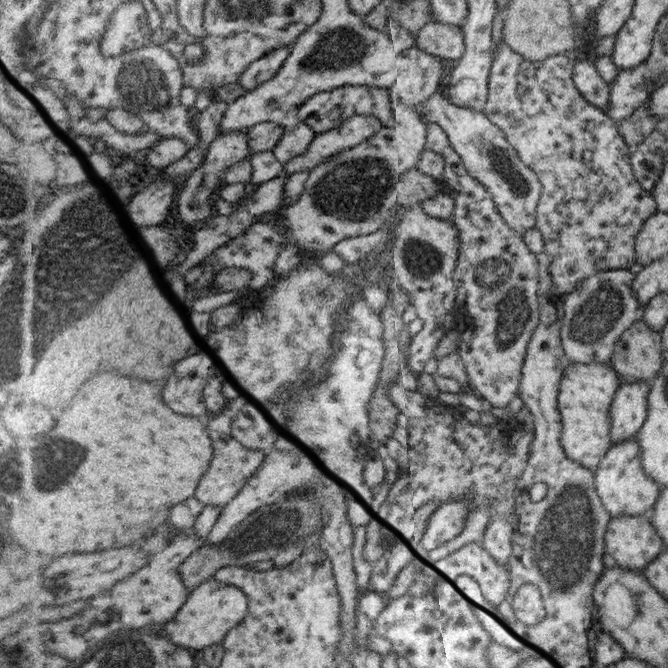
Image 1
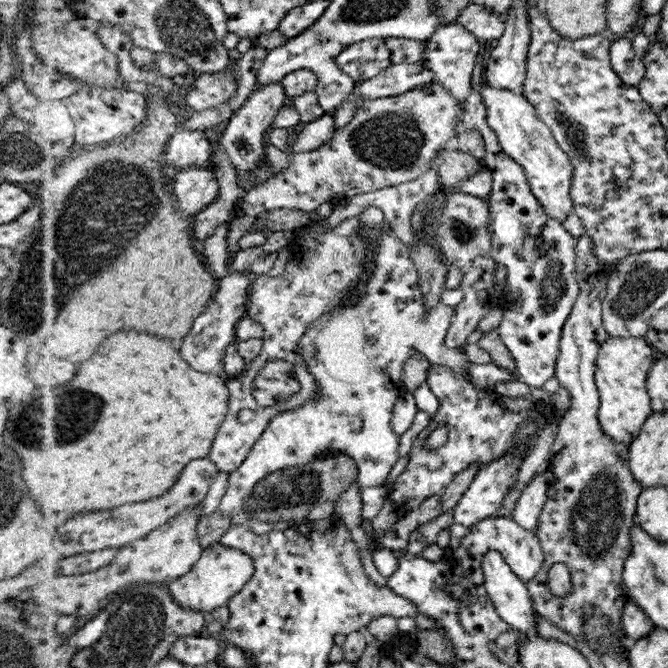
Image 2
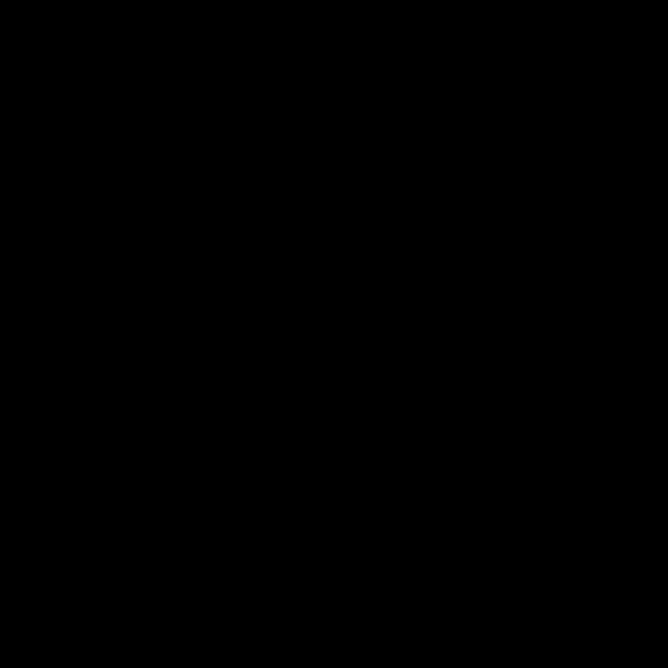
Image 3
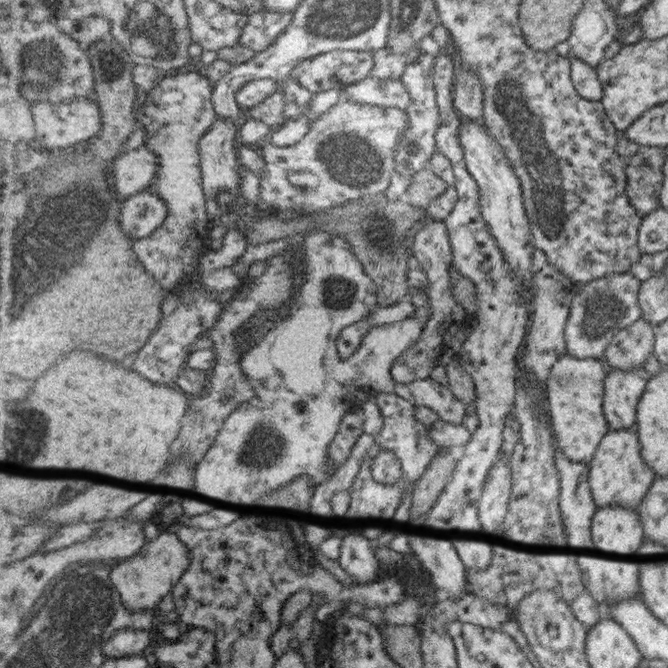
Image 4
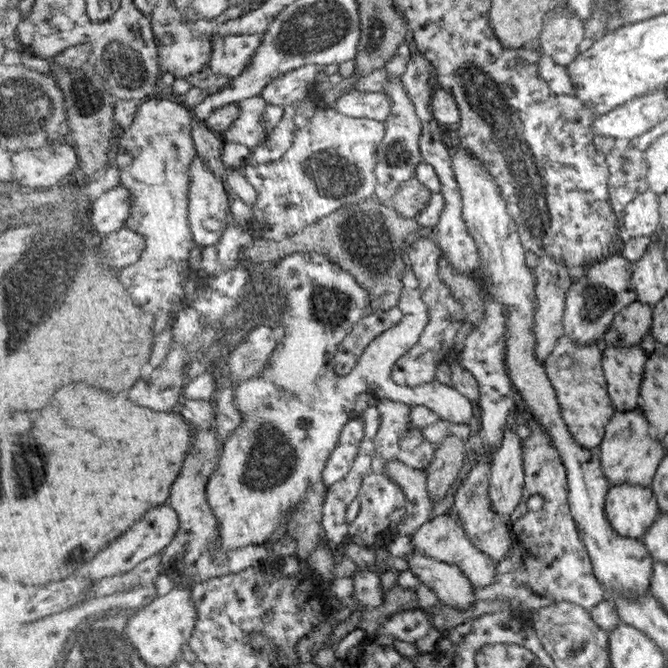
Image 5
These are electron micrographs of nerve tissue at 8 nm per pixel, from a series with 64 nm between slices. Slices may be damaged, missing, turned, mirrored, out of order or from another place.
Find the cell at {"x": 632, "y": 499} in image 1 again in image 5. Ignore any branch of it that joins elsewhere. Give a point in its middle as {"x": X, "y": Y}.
{"x": 630, "y": 454}

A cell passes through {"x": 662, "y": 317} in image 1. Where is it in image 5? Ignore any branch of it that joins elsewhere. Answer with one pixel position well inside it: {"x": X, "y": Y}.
{"x": 653, "y": 279}

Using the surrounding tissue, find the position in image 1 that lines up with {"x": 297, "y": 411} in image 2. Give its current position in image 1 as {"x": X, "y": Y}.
{"x": 283, "y": 449}

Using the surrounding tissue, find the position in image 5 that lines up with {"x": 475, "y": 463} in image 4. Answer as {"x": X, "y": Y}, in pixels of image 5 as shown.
{"x": 482, "y": 455}

